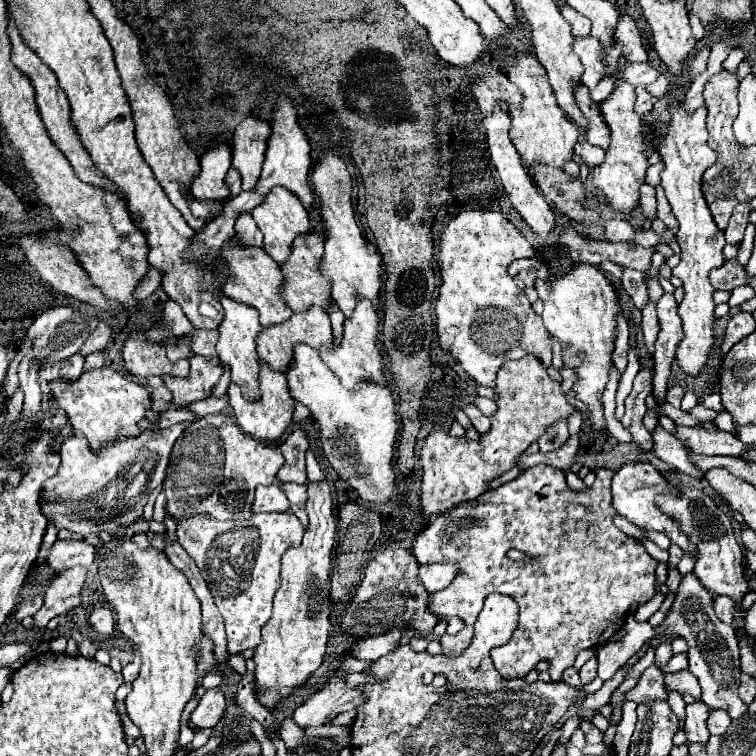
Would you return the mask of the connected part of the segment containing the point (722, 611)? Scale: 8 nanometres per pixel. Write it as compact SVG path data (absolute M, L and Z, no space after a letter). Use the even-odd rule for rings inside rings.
M715 596L713 606L715 606L715 614L719 616L721 622L727 622L727 624L733 622L733 606L735 604L727 596Z

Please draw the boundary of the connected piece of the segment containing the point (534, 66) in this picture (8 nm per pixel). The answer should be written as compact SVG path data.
M519 56L513 62L507 62L507 76L509 80L523 92L525 102L521 108L511 106L511 140L523 160L525 166L553 166L563 170L563 164L573 160L573 148L579 140L577 126L565 116L565 112L557 106L553 90L549 88L549 80L545 68L537 62L535 56Z

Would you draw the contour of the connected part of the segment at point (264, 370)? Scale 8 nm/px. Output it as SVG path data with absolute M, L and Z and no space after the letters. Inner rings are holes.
M261 362L259 388L261 388L261 402L247 402L241 396L241 390L237 384L229 386L227 394L231 398L231 408L235 410L235 420L249 436L257 436L259 440L265 440L265 442L279 442L287 434L289 426L293 424L295 400L289 396L289 384L285 384L285 376L271 370L265 362Z

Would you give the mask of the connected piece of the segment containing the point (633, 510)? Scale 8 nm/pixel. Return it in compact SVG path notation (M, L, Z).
M631 462L631 464L621 466L613 476L613 506L629 522L633 522L633 524L637 524L645 530L661 532L667 538L671 538L671 542L677 544L683 552L687 552L691 556L697 556L697 550L693 548L693 544L689 544L689 538L685 536L685 532L681 532L677 520L665 516L665 512L661 512L661 508L657 508L657 504L655 504L655 496L659 496L667 488L669 488L669 484L665 484L665 478L661 476L661 472L655 466L641 464L641 462L635 462L635 464Z

